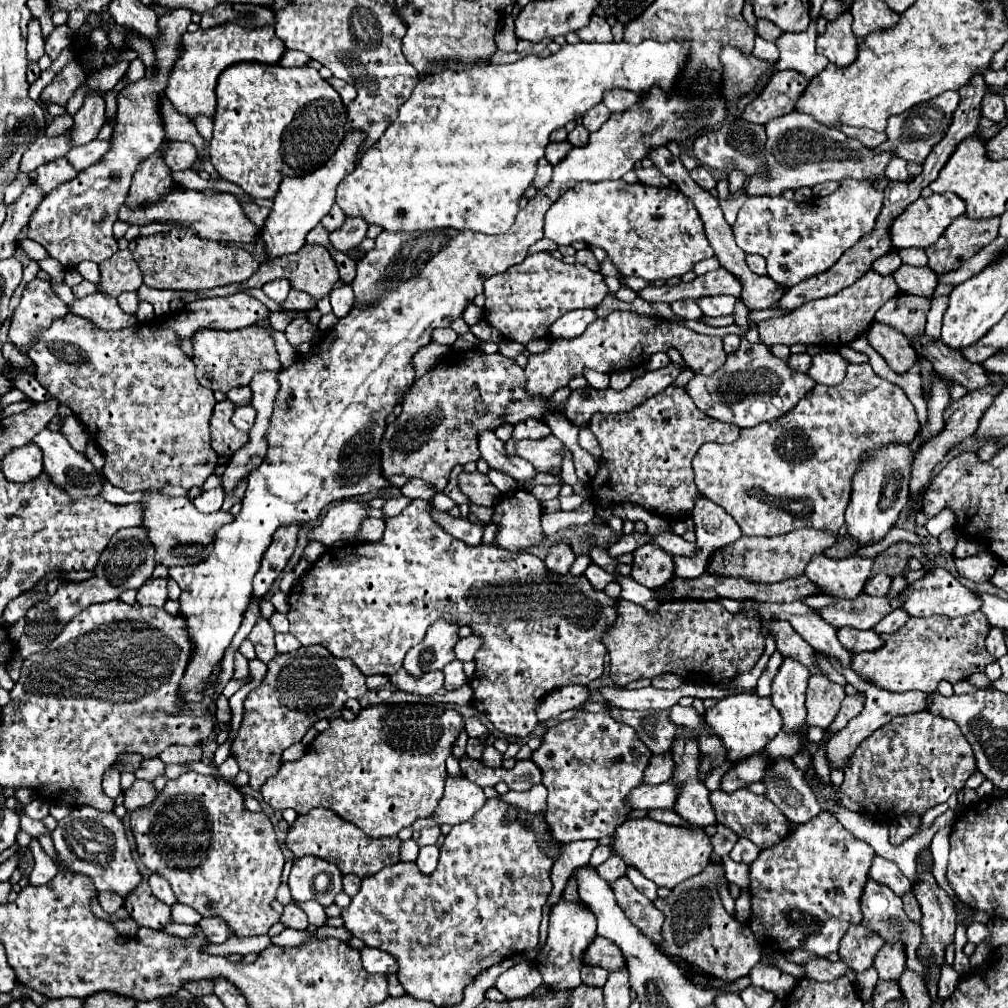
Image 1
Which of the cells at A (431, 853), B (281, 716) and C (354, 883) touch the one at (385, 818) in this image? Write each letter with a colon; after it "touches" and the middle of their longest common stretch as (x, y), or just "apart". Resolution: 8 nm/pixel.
A: apart
B: touches (271, 777)
C: apart

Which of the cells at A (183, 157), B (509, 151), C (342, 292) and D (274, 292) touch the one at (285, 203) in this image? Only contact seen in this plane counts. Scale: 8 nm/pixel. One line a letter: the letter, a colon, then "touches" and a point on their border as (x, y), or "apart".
A: apart
B: touches (344, 178)
C: apart
D: apart

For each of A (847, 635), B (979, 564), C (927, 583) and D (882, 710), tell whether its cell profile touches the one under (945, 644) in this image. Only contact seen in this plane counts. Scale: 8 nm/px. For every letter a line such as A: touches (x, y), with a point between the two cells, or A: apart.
A: touches (871, 650)
B: apart
C: touches (943, 615)
D: touches (884, 688)

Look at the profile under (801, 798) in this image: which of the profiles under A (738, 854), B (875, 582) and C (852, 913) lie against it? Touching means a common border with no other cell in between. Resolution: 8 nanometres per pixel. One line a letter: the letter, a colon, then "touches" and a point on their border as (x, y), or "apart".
A: apart
B: apart
C: touches (808, 820)

